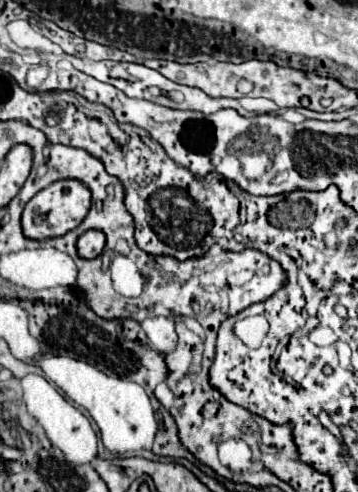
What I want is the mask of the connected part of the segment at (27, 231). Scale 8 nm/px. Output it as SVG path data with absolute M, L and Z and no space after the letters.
M73 179L55 181L49 187L45 187L43 191L39 191L25 205L25 211L23 211L23 217L21 217L23 235L27 239L35 239L35 241L61 237L61 235L73 231L85 219L89 205L91 205L91 193L89 193L89 189L85 189L85 185L81 185L79 181L73 181Z

